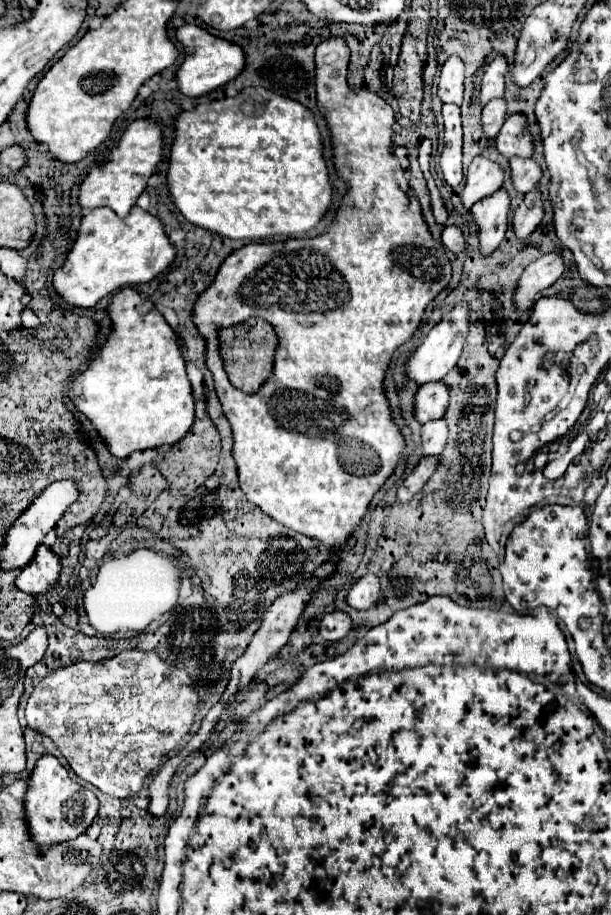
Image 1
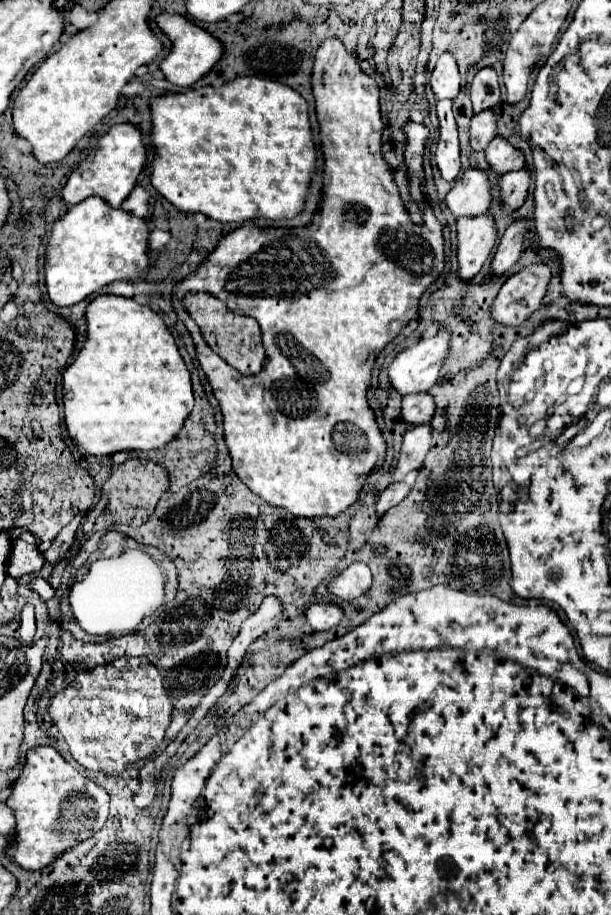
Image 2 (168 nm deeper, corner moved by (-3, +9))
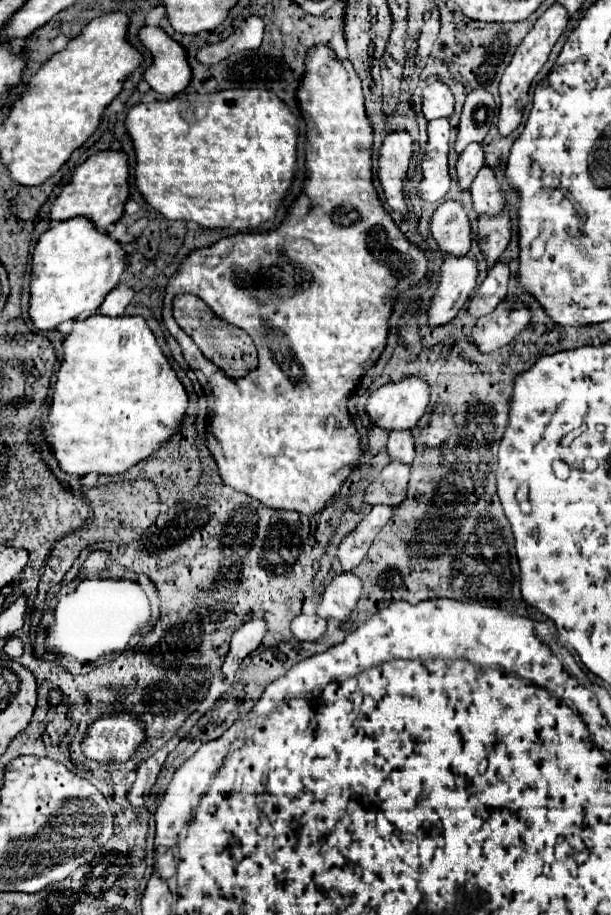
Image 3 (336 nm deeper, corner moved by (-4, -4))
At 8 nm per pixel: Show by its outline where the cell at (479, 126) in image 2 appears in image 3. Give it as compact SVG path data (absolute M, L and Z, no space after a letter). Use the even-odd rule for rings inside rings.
M470 144L466 152L456 162L456 176L458 176L458 186L460 190L468 190L472 180L476 178L478 170L484 166L484 152L480 144Z

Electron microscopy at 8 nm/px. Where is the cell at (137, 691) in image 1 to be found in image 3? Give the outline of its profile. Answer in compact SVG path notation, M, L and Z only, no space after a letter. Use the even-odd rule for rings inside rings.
M130 712L98 718L82 742L82 754L98 762L122 762L144 744L144 724Z

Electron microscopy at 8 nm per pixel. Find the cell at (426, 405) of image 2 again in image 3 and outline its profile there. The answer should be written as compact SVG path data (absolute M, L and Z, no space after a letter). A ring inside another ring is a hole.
M412 430L410 432L392 432L388 436L388 454L392 460L398 460L402 464L412 464L414 460L414 440L412 440Z

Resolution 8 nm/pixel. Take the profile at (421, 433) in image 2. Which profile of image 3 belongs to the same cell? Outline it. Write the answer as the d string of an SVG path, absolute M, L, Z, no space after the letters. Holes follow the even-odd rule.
M388 464L364 490L364 504L398 506L406 498L410 466Z

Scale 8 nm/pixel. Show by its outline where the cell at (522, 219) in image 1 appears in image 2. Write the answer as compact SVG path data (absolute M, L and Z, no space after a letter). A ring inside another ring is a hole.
M521 217L507 227L507 231L501 237L501 243L497 247L495 259L491 263L493 275L503 275L503 273L511 271L511 267L517 263L517 259L523 251L523 237L527 233L527 221L529 221L527 217Z

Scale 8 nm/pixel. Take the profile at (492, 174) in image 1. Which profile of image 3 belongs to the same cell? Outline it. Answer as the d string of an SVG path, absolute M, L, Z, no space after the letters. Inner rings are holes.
M454 200L442 202L430 220L430 232L444 258L446 256L460 258L468 254L472 232L468 216L460 202Z

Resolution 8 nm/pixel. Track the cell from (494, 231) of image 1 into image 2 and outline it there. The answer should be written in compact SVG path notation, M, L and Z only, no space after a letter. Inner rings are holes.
M487 211L475 217L457 219L457 239L459 239L459 275L469 281L479 273L491 249L497 243L495 217Z

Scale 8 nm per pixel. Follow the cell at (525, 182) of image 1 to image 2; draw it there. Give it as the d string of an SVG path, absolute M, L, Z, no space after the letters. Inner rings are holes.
M527 167L517 169L517 171L509 171L501 177L499 189L501 189L503 203L509 211L515 211L523 205L527 193L529 193L529 183L531 183L531 173Z

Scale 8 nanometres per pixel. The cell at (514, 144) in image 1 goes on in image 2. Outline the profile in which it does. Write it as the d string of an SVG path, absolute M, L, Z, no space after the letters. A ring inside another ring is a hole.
M497 135L489 147L485 149L487 161L489 165L497 171L497 173L505 173L505 171L513 171L517 167L525 167L525 155L521 149L515 149L505 137Z

